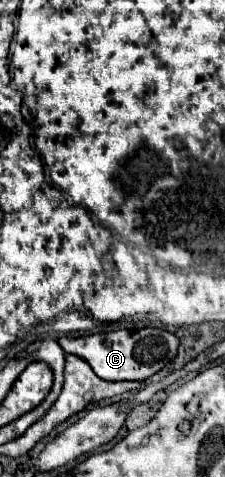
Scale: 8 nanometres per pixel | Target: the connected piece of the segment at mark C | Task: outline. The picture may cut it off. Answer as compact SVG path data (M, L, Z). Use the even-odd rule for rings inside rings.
M162 328L114 330L106 334L92 334L80 338L60 338L58 344L62 346L64 352L86 360L102 380L112 380L112 382L120 382L120 380L142 382L154 376L160 368L164 368L176 356L178 350L178 338Z

